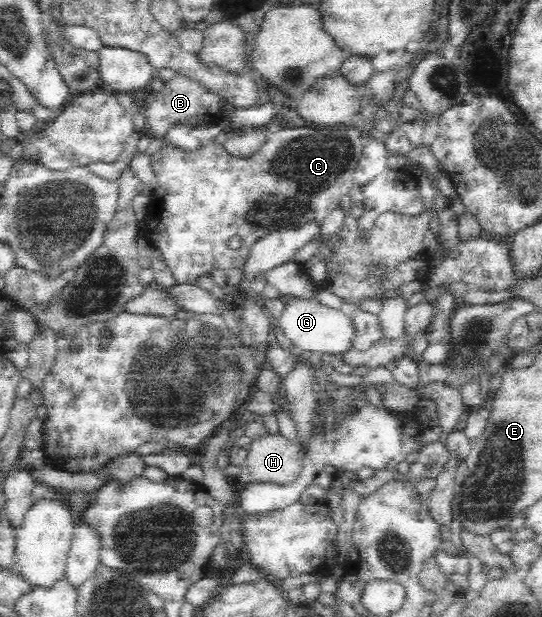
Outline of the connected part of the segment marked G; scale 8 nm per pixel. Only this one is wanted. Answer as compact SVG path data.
M292 297L278 318L279 329L291 340L291 344L306 354L343 354L353 348L356 330L352 318L345 316L340 310L325 307L319 301Z

